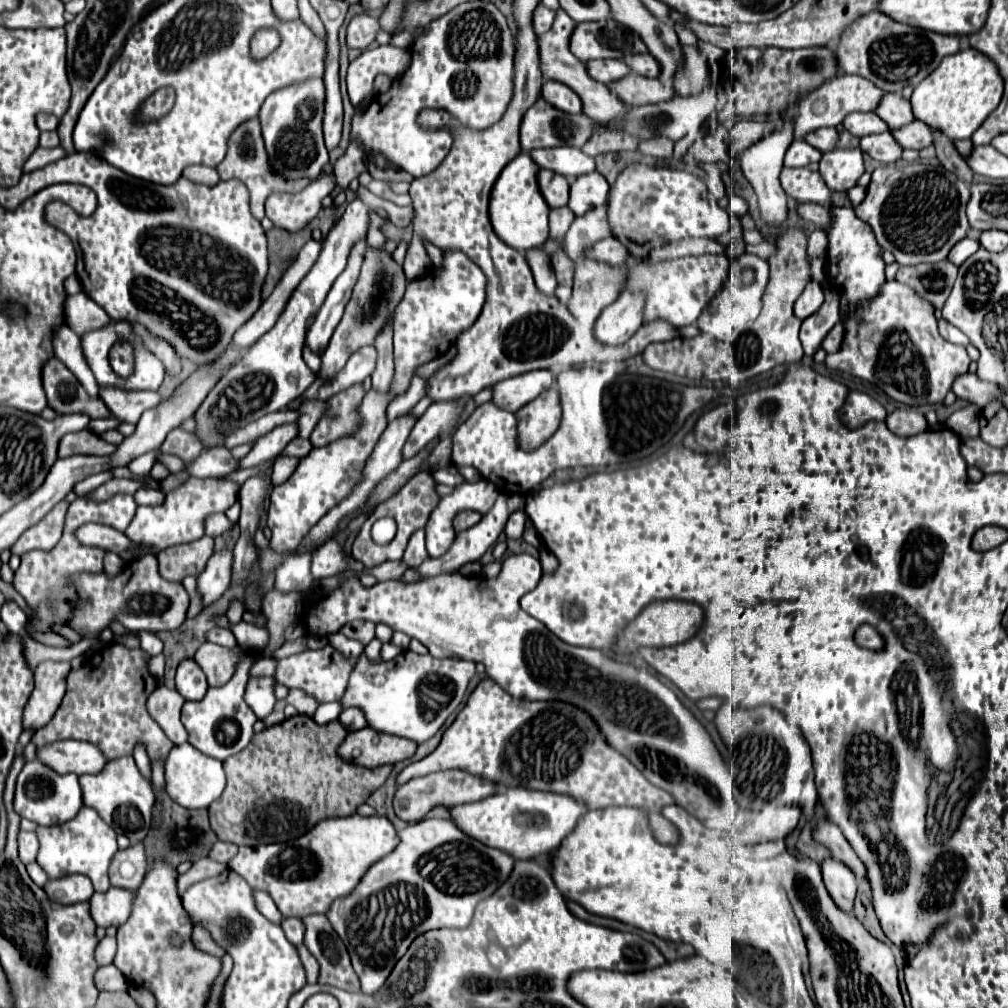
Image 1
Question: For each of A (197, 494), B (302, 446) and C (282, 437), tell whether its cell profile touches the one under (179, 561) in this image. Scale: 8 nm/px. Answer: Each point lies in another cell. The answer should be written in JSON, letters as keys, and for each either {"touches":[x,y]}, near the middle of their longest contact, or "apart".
{"A":{"touches":[181,543]},"B":"apart","C":"apart"}

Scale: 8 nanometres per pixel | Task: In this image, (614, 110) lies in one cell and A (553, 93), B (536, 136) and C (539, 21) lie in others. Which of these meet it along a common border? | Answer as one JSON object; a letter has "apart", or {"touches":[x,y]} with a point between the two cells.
{"A":{"touches":[570,88]},"B":{"touches":[591,130]},"C":{"touches":[551,26]}}

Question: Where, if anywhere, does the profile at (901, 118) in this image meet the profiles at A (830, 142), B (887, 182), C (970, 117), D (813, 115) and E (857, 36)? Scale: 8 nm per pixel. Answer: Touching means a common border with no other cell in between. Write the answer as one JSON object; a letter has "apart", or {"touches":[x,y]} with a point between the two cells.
{"A":"apart","B":"apart","C":{"touches":[912,109]},"D":{"touches":[880,101]},"E":{"touches":[893,91]}}

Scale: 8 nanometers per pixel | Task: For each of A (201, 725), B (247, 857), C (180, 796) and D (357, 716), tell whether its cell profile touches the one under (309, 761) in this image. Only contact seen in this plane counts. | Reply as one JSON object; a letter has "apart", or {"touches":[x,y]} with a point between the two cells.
{"A":{"touches":[241,750]},"B":{"touches":[298,837]},"C":{"touches":[224,787]},"D":{"touches":[344,725]}}

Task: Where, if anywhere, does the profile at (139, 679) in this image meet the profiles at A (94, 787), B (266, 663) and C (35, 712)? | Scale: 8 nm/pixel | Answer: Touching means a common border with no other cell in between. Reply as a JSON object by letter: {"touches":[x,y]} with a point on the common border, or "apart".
{"A":{"touches":[119,756]},"B":"apart","C":{"touches":[60,702]}}

